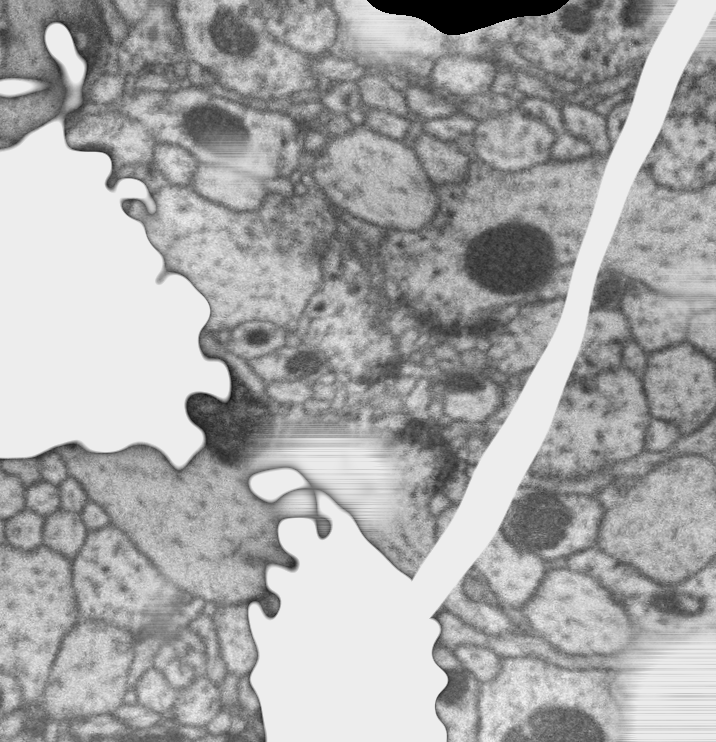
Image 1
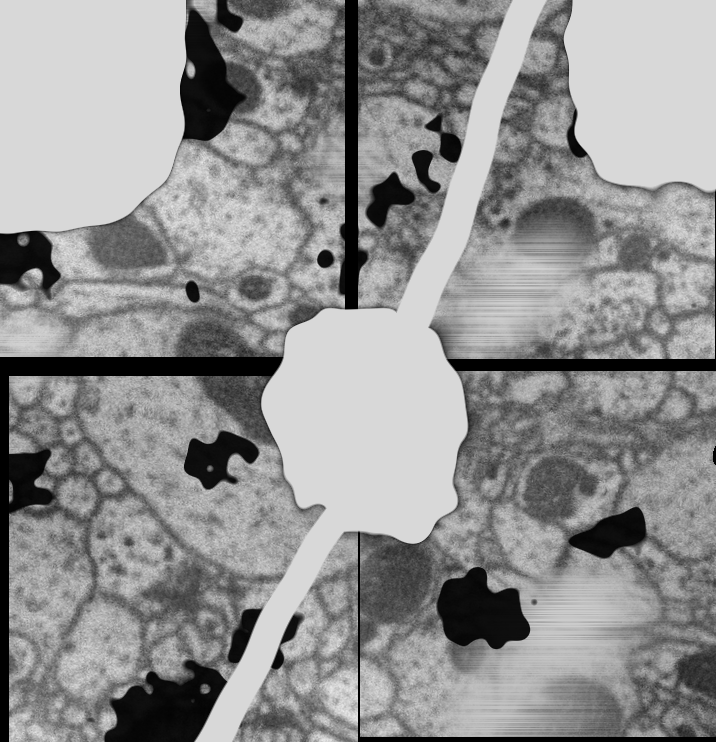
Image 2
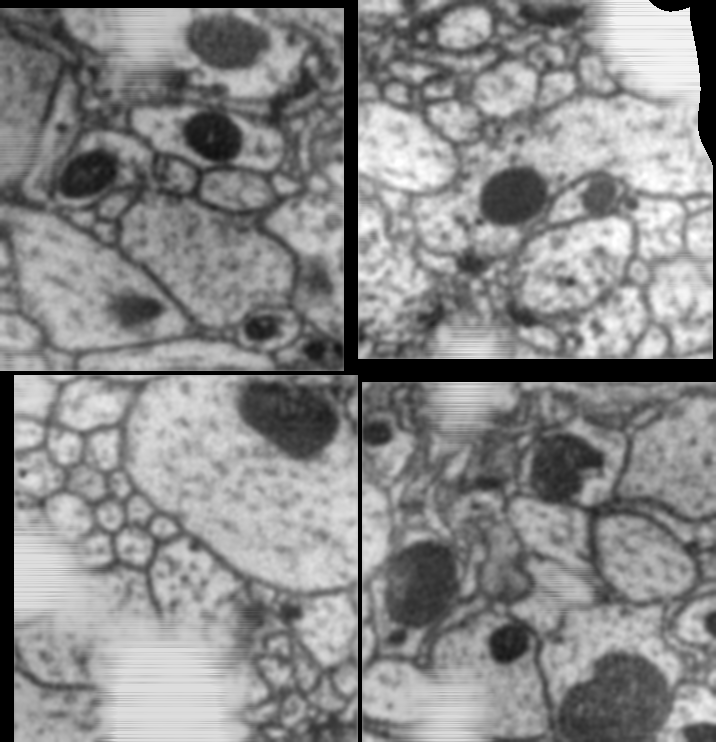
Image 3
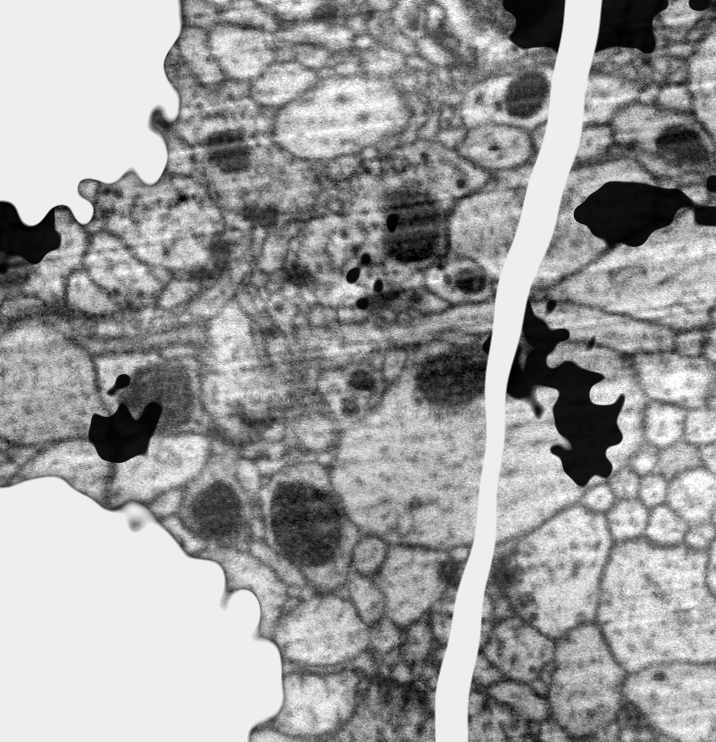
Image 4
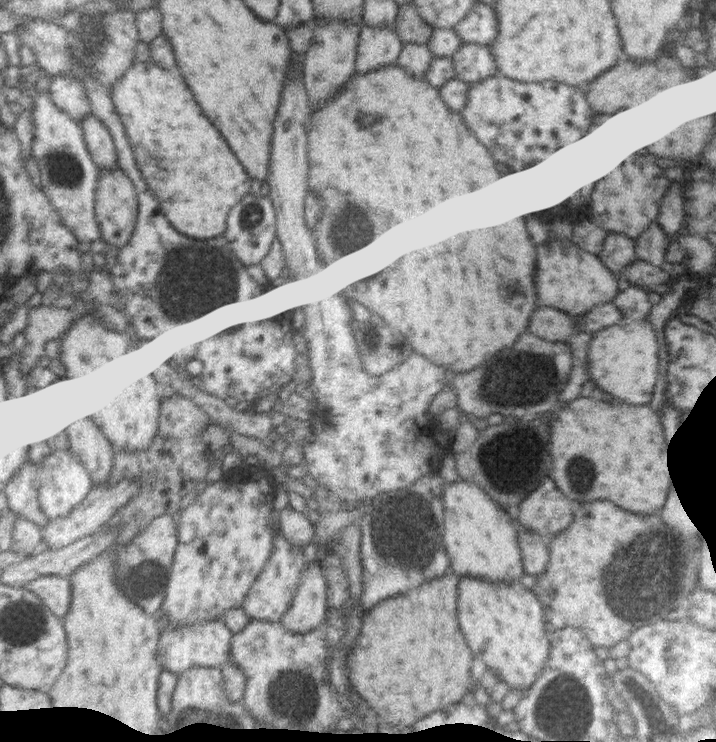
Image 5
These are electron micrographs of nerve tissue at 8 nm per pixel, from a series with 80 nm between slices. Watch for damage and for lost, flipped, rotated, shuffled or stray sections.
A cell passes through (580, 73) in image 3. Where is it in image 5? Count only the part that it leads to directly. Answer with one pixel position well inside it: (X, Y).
(56, 592)

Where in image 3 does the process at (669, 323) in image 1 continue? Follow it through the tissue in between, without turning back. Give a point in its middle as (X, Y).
(660, 222)

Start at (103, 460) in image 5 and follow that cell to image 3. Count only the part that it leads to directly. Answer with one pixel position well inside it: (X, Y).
(459, 122)

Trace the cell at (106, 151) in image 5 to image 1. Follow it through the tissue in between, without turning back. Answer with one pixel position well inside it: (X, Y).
(177, 166)

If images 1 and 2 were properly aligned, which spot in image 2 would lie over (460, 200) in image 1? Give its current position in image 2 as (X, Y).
(511, 175)

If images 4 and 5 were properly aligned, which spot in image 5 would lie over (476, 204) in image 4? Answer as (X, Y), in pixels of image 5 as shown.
(177, 216)

